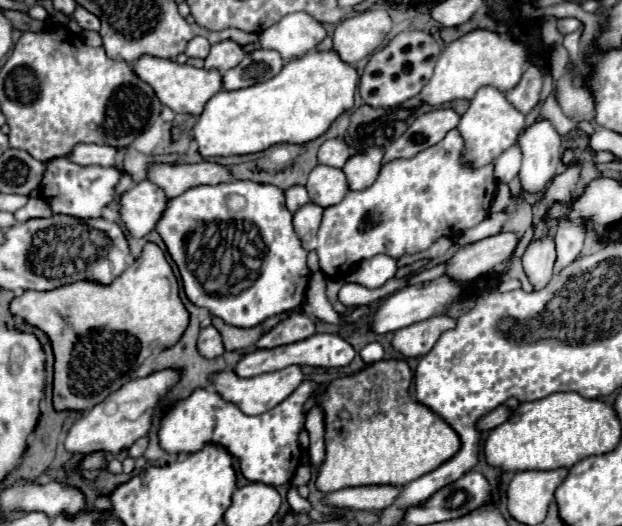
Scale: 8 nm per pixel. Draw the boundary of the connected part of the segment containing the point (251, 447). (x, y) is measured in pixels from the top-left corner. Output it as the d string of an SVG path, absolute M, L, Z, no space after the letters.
M304 380L284 402L280 402L276 408L272 408L272 410L268 410L268 412L264 412L260 416L244 414L236 404L226 402L216 392L208 392L204 388L194 390L186 400L174 404L174 408L170 412L166 412L166 416L162 418L162 424L160 424L160 446L166 452L178 454L178 452L198 452L198 450L202 450L204 444L214 444L214 446L224 448L234 458L238 458L242 476L246 480L264 482L264 484L270 484L270 486L282 486L286 482L290 482L290 478L294 476L294 470L300 464L302 450L300 450L298 436L304 430L304 418L306 418L304 404L312 396L314 390L316 390L316 382L314 380Z

